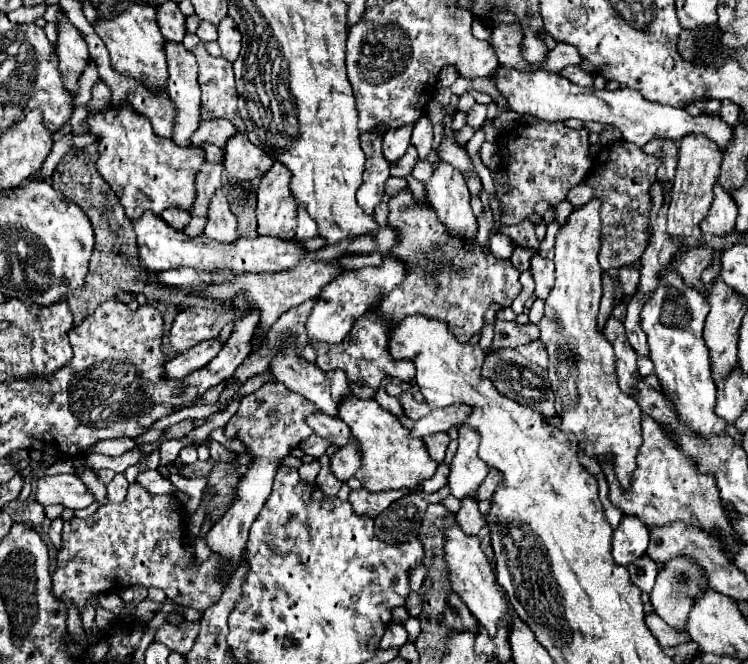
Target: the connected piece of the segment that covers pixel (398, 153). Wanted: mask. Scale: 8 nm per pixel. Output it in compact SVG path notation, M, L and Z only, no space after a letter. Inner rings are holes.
M396 128L396 132L386 132L382 142L382 154L390 162L396 162L398 158L404 156L410 144L410 136L412 136L412 128Z

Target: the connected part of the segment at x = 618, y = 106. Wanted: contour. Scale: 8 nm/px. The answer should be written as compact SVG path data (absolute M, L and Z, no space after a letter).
M500 66L494 72L496 86L500 94L506 98L512 110L518 114L534 114L540 120L548 122L564 122L568 118L578 118L582 122L592 120L600 124L612 124L616 126L624 140L644 146L652 138L670 138L670 140L680 140L684 134L704 134L710 140L714 140L720 150L726 148L728 140L732 138L732 126L724 124L720 116L690 116L686 110L674 108L674 106L664 106L664 104L652 104L650 100L644 100L640 92L632 92L630 88L618 88L614 92L610 90L592 90L592 88L582 88L568 78L546 72L546 70L536 70L536 72L520 72L514 68L504 68Z

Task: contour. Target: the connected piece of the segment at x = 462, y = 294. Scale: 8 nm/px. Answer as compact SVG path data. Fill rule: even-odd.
M402 190L390 200L388 222L400 234L400 242L392 248L392 254L400 256L410 270L410 282L404 282L394 290L394 296L384 298L378 308L366 312L359 318L342 344L312 344L316 350L316 366L320 370L344 370L348 374L354 396L360 400L374 398L380 382L385 376L411 382L416 376L416 366L408 360L392 360L388 356L390 332L400 320L414 314L426 314L448 324L448 330L460 342L470 342L474 334L480 332L484 312L498 302L500 306L510 306L520 294L522 286L518 282L520 272L510 260L498 260L490 252L484 252L476 242L474 250L464 250L458 236L448 234L444 224L440 224L432 208L416 208L410 190Z

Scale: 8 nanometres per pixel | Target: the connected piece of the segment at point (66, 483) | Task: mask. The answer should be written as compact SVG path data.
M76 474L44 476L44 478L38 478L36 486L38 486L36 500L44 506L64 504L66 508L78 510L94 502L92 492L84 486L84 482Z

